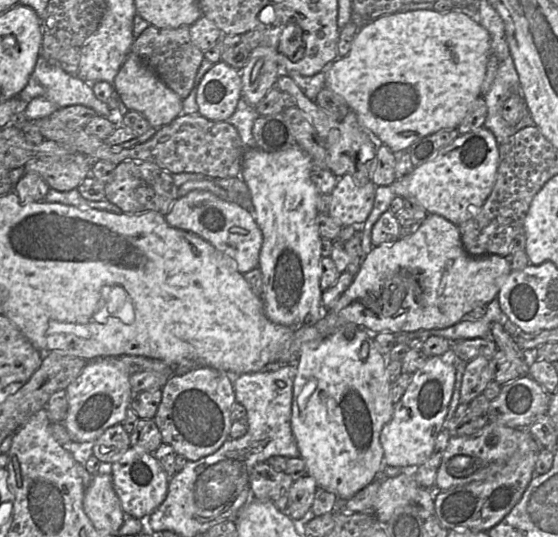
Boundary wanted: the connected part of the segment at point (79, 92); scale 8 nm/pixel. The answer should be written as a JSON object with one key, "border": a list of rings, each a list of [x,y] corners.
{"border":[[[41,54],[19,97],[28,103],[33,98],[43,97],[59,108],[83,105],[103,117],[108,117],[111,112],[107,103],[96,98],[91,84],[68,74],[59,65],[50,63]]]}

